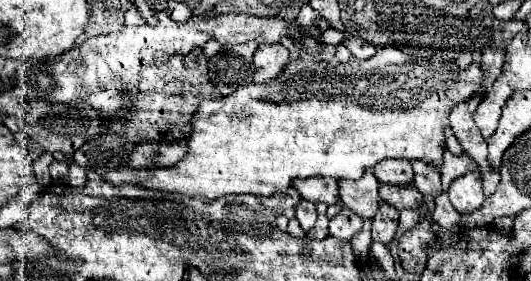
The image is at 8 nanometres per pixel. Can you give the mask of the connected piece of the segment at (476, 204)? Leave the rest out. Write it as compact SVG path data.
M467 172L465 176L453 180L447 194L449 194L453 208L459 214L469 214L473 210L479 210L481 204L485 202L485 194L481 188L481 174Z

